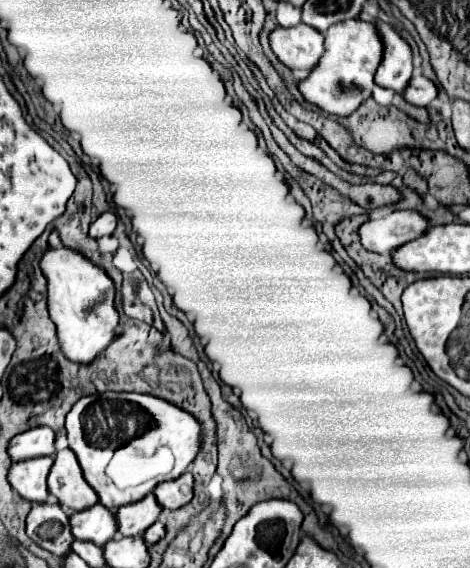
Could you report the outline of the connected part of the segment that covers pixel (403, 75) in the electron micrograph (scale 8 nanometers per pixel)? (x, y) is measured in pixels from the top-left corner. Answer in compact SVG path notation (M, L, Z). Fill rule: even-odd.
M378 19L374 25L384 41L384 59L376 71L376 85L402 93L412 77L412 49L388 23Z

